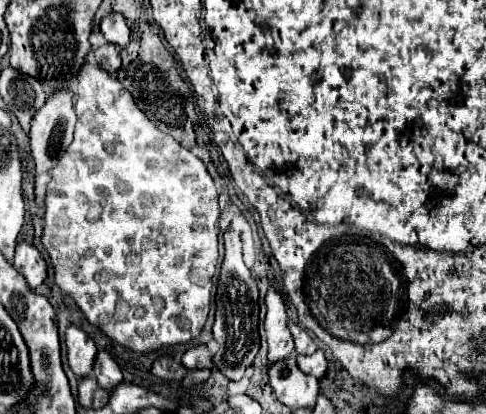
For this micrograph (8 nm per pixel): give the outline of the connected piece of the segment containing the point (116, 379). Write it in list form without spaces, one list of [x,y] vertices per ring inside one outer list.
[[[100,351],[98,357],[96,357],[96,363],[94,363],[94,377],[96,377],[98,385],[104,387],[106,391],[112,391],[114,387],[118,387],[118,385],[124,381],[118,363],[116,363],[106,351]]]

